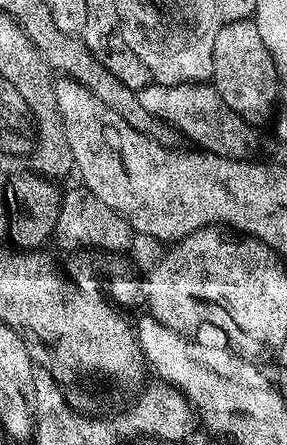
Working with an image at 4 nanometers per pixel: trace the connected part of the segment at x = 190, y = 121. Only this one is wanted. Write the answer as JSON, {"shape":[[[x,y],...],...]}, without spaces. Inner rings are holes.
{"shape":[[[150,81],[142,90],[136,92],[138,101],[146,113],[162,123],[167,123],[173,132],[185,135],[189,144],[195,145],[199,150],[209,151],[227,159],[251,160],[252,155],[260,147],[260,139],[256,136],[257,128],[247,123],[241,115],[216,91],[215,86],[208,83],[183,83],[182,85],[162,85]]]}

